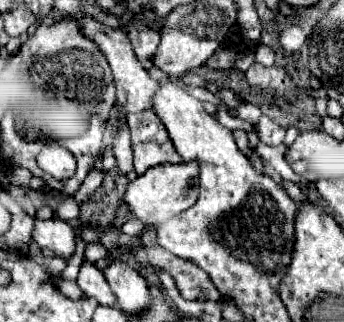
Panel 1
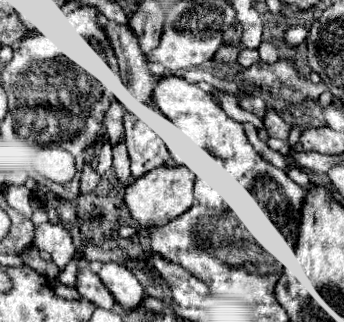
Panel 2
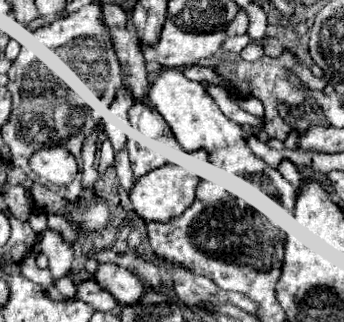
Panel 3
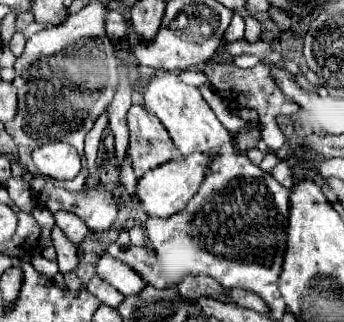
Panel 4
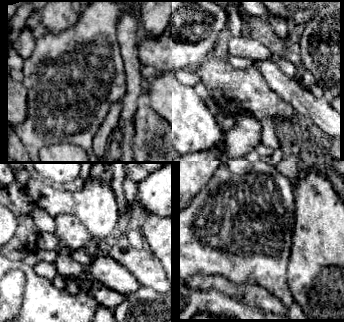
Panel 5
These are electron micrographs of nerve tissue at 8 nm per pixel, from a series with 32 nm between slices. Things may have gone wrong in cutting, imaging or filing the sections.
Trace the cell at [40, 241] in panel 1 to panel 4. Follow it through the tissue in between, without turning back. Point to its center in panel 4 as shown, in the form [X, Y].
[67, 253]

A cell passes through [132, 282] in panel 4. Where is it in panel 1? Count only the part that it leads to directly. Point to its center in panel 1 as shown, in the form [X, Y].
[130, 288]

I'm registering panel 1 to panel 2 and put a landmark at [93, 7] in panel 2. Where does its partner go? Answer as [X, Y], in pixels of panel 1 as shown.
[86, 15]

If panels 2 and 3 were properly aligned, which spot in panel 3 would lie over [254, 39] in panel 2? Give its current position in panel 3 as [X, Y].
[258, 32]

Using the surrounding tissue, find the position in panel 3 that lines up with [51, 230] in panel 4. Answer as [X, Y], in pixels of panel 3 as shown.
[46, 238]

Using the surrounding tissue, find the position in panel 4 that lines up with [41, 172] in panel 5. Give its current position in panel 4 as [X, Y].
[42, 170]

